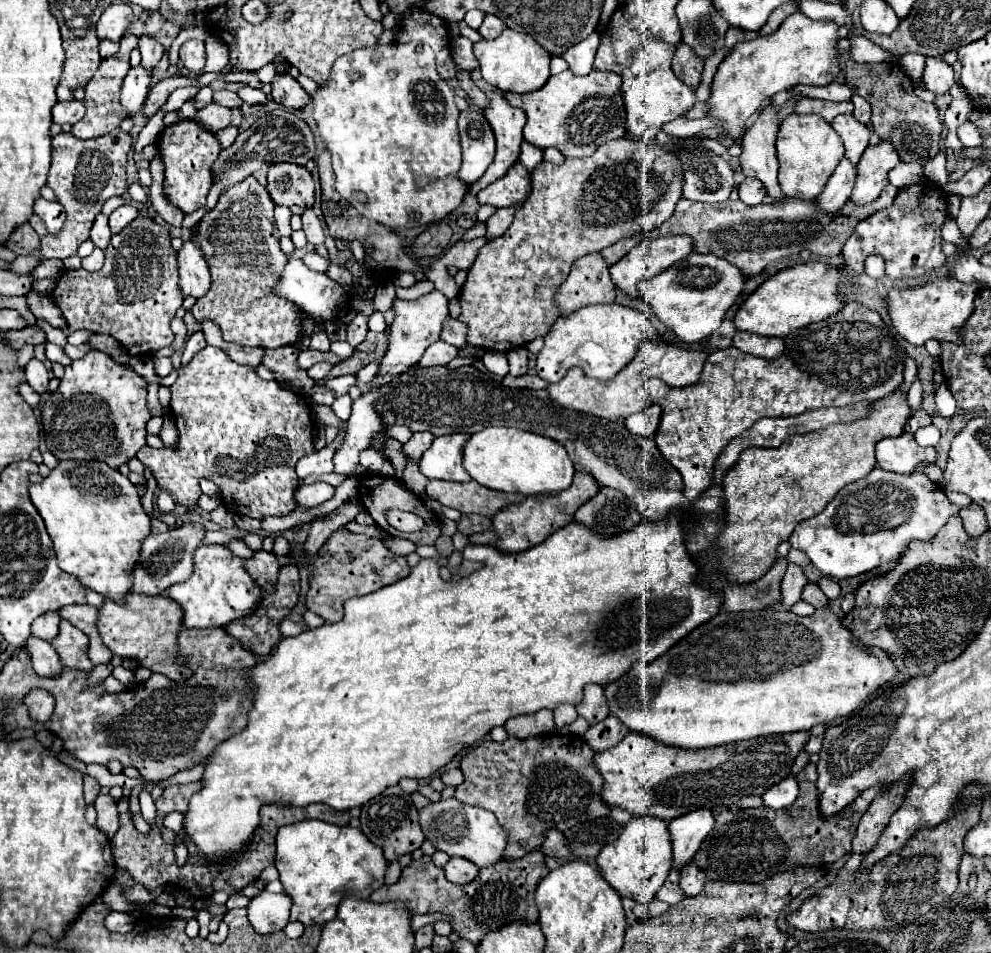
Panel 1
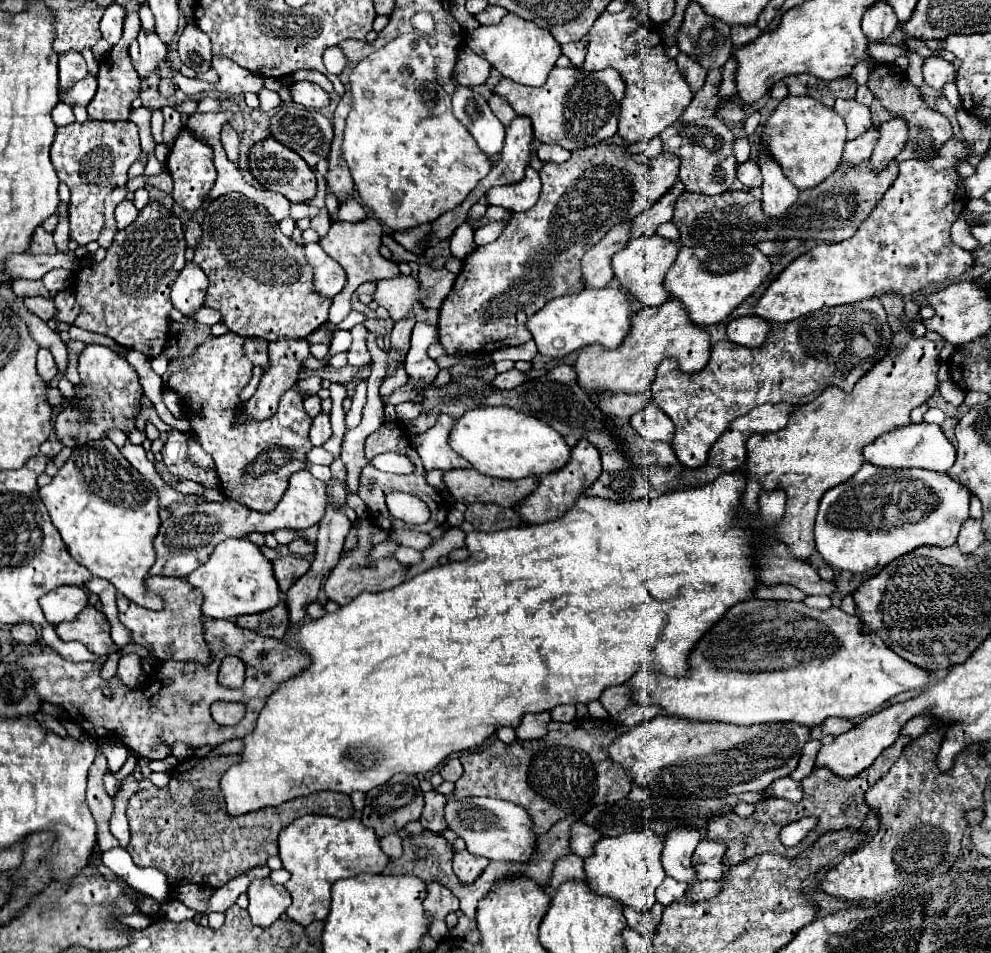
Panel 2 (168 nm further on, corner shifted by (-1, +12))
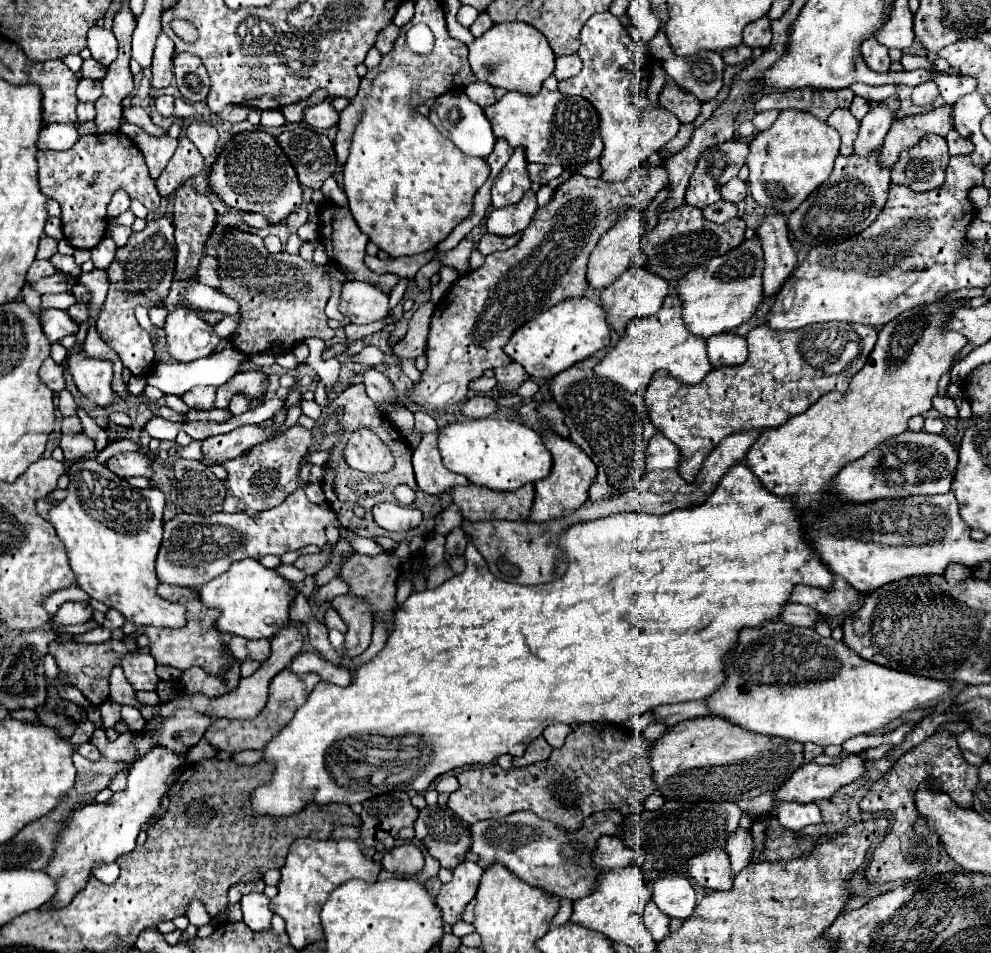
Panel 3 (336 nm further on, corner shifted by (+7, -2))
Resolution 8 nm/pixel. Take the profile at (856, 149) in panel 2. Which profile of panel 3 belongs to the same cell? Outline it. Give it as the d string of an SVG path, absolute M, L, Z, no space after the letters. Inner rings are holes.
M881 102L877 108L871 108L867 116L861 120L859 136L855 140L855 154L867 156L871 150L877 150L883 144L891 124L893 112L887 108L885 102Z

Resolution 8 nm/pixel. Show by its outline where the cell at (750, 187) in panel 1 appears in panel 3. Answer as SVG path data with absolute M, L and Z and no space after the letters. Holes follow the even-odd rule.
M733 178L725 186L721 186L719 194L723 196L725 202L741 202L747 196L747 184L741 182L739 178Z

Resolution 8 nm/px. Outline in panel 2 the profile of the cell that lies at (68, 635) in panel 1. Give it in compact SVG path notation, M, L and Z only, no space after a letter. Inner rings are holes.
M87 606L83 612L79 612L75 620L57 624L55 630L61 640L77 640L85 644L87 650L95 656L107 656L117 650L115 642L109 636L109 624L93 606Z

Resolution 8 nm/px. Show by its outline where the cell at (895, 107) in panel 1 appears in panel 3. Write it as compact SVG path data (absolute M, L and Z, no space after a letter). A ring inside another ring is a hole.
M925 136L919 146L901 152L891 168L891 182L903 184L915 192L939 188L945 182L949 162L947 142L941 136Z

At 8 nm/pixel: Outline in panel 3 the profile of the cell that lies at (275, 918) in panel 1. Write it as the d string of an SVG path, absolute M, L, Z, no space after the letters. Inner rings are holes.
M245 894L241 898L241 908L243 908L243 922L251 930L261 932L271 926L273 912L269 910L269 898L265 894Z

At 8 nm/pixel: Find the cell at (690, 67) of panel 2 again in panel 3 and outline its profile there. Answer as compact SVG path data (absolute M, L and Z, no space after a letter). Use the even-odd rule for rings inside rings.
M667 82L663 86L659 94L659 104L671 114L675 114L683 124L691 124L701 112L701 104L697 100L691 100L691 96L687 96L685 92L679 92L673 82Z

